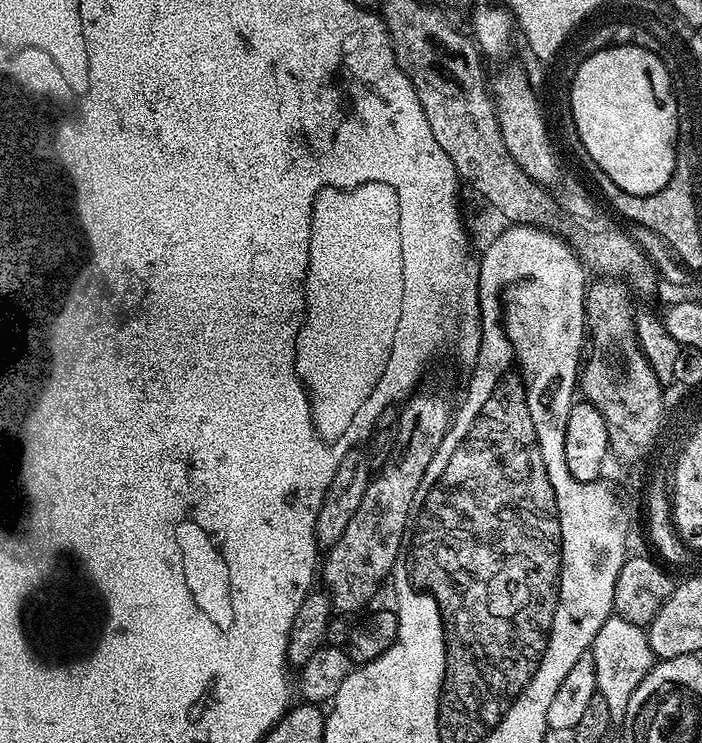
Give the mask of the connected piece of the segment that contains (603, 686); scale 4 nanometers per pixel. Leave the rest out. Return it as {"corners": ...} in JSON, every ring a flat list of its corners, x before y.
{"corners":[[613,614,606,620,602,630,598,630,590,654,594,658,596,667,596,690,602,694,602,698,606,698,606,703,610,705,613,721,623,721,630,694,636,689,638,682,646,678,646,674,654,663,647,631]]}

